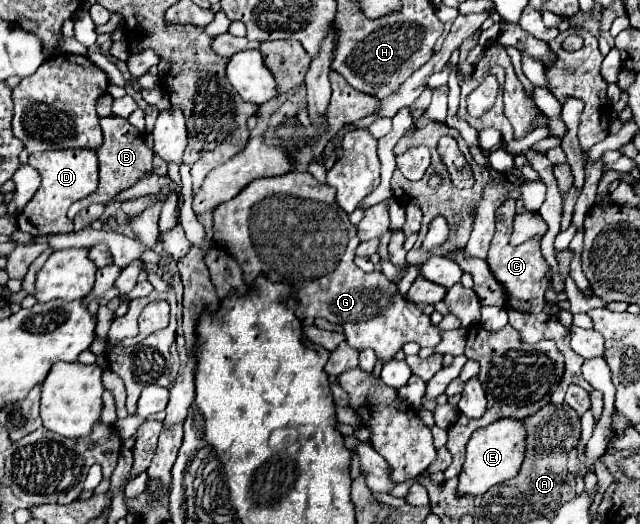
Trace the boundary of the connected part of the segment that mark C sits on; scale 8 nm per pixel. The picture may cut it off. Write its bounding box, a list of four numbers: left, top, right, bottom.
[487,199,591,403]

